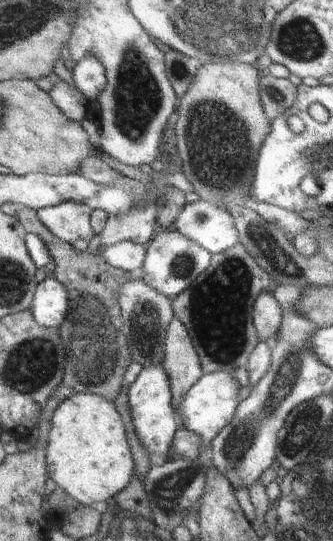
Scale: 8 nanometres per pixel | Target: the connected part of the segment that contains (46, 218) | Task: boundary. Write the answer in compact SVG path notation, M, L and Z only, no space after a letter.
M66 201L56 206L38 208L36 214L37 219L60 240L70 243L71 245L76 245L77 240L80 240L80 238L90 238L94 240L94 245L97 243L97 238L91 227L92 211L93 210L87 204L76 201Z

